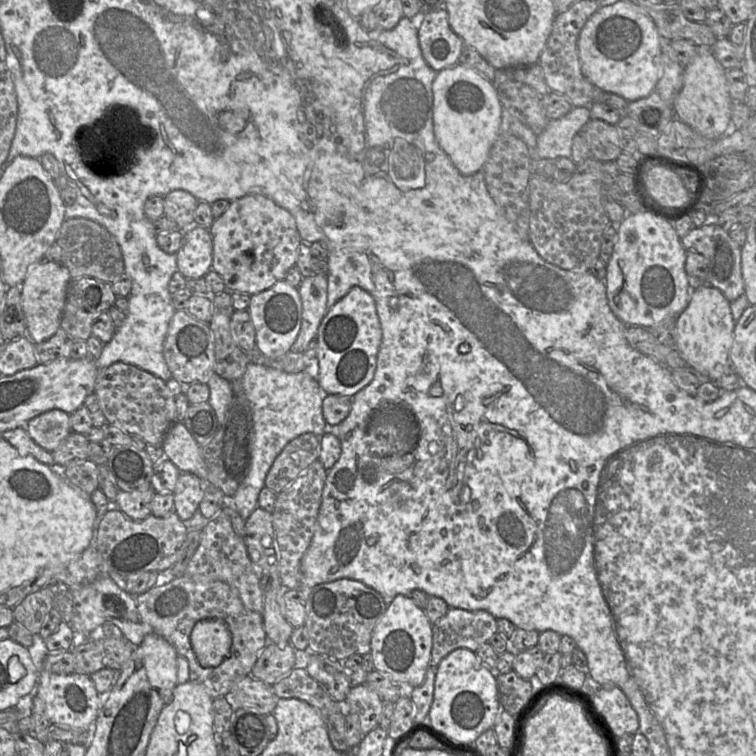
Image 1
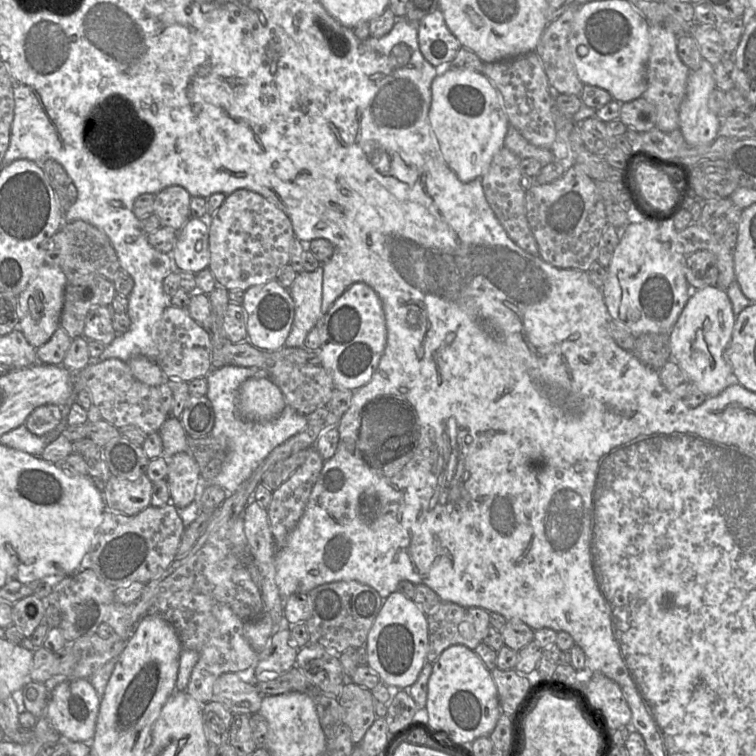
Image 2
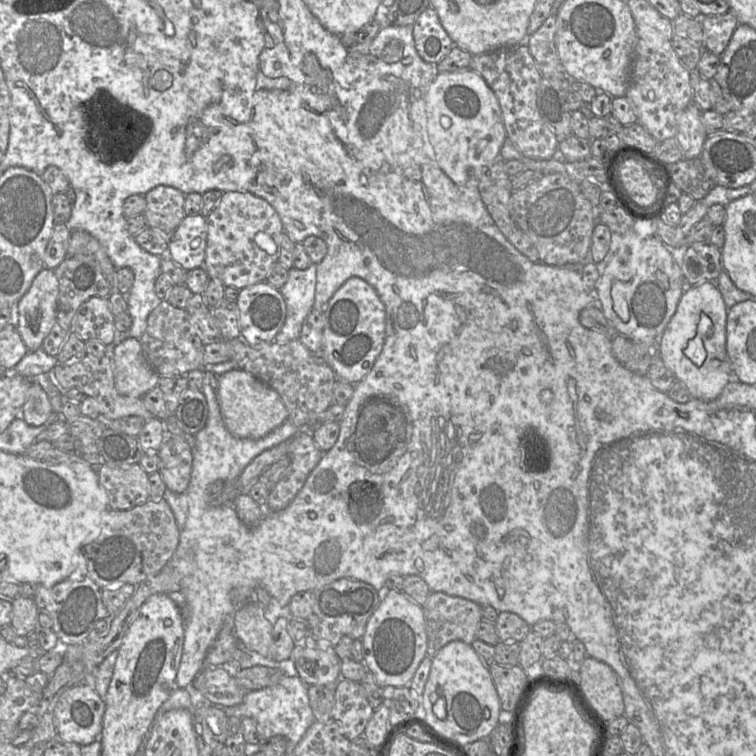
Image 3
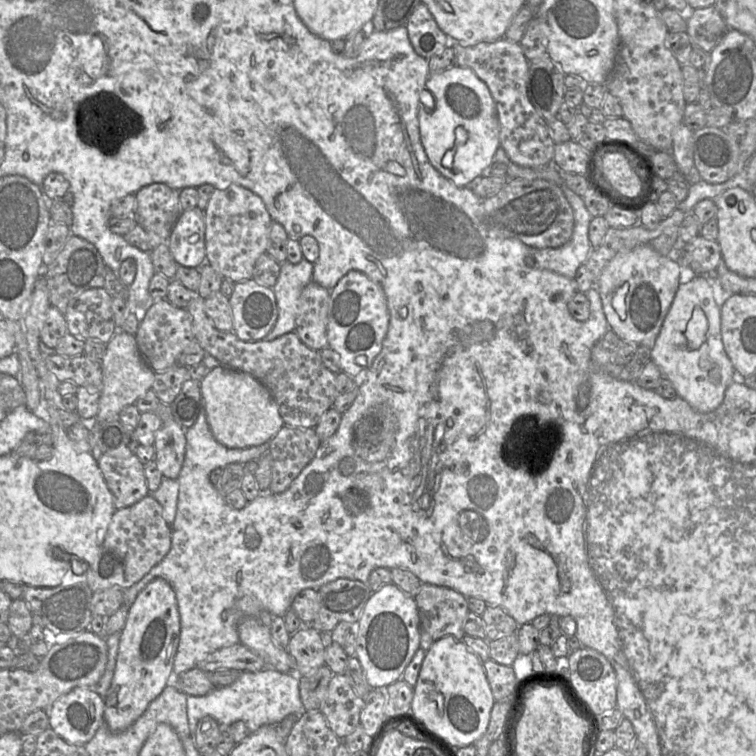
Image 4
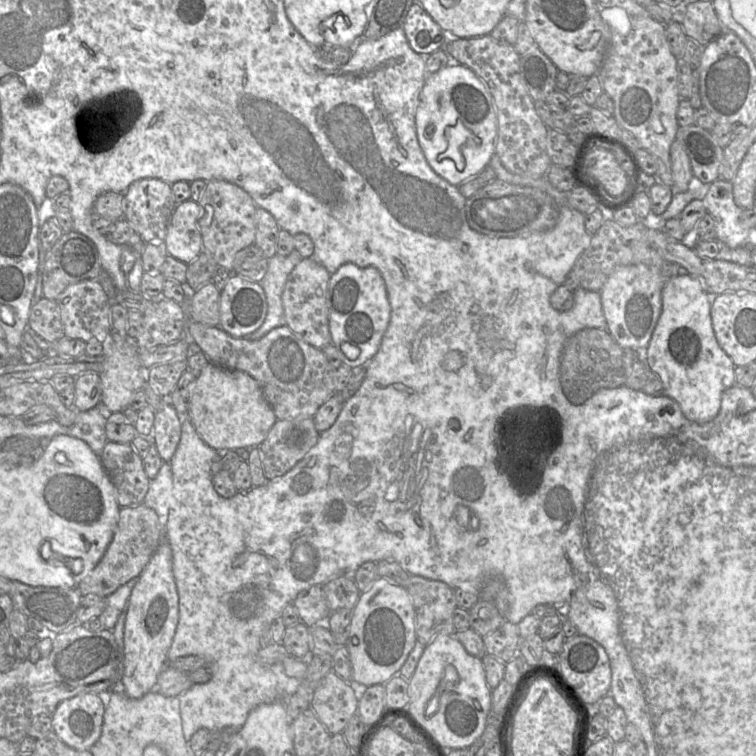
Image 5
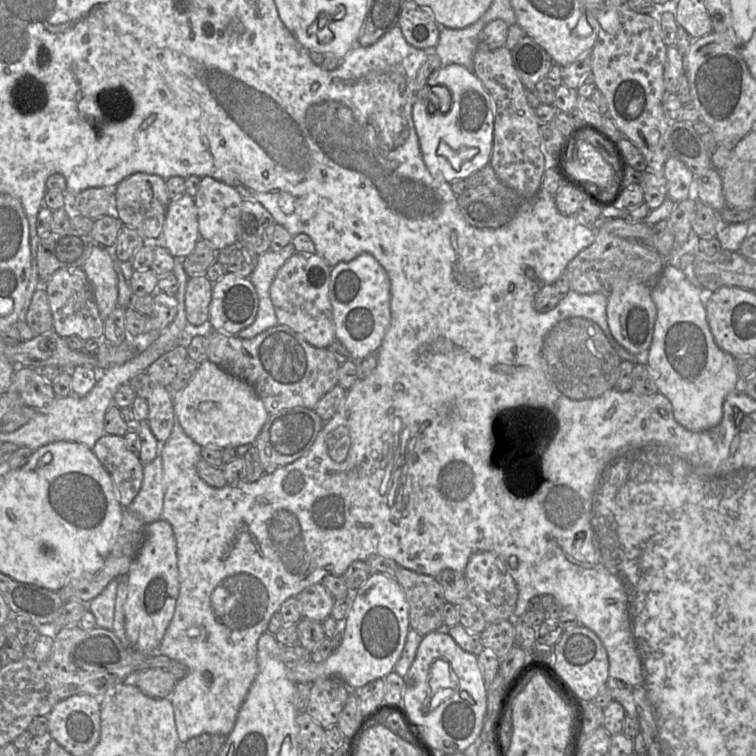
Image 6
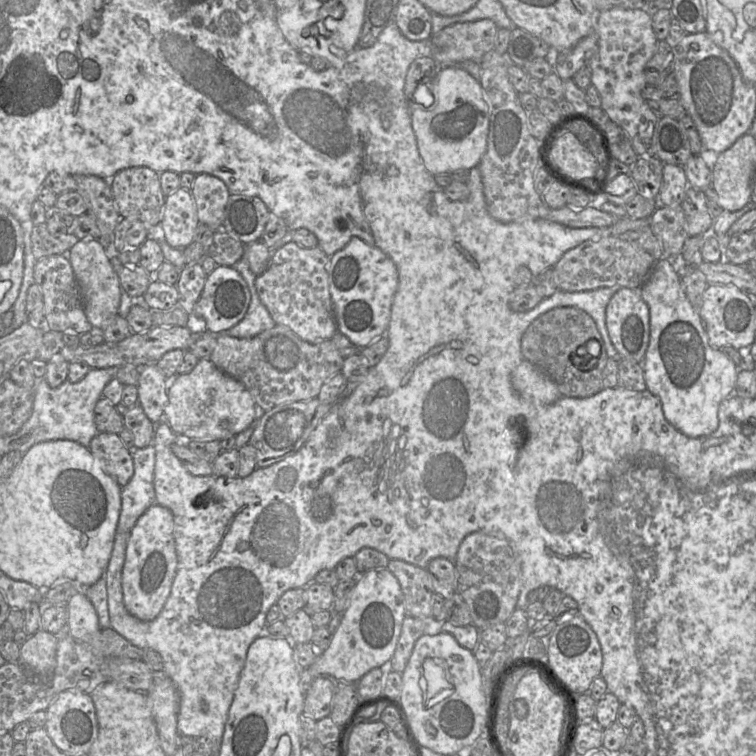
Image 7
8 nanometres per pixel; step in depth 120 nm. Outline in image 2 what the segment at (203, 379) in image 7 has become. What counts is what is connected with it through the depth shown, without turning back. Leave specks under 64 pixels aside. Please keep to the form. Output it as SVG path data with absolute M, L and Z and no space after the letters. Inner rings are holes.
M252 377L238 390L241 415L254 422L267 422L278 417L286 407L280 388L267 377Z

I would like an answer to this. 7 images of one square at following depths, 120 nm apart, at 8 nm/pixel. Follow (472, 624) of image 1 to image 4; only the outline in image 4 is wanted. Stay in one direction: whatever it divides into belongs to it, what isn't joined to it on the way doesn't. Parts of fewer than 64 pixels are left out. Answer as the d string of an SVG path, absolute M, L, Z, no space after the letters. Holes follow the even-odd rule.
M422 583L414 599L420 619L420 648L427 651L434 642L445 636L453 636L457 640L463 639L464 620L469 613L465 596L447 587Z

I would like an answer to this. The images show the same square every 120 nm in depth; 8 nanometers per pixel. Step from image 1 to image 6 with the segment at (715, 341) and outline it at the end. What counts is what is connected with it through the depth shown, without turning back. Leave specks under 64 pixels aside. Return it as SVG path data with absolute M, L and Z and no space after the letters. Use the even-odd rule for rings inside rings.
M665 264L661 274L651 284L651 298L656 306L656 320L647 351L648 367L653 373L657 394L664 395L671 402L673 415L683 427L691 431L714 428L722 419L726 397L734 391L740 391L740 378L734 365L734 357L716 344L701 300L701 290L688 280L682 270Z

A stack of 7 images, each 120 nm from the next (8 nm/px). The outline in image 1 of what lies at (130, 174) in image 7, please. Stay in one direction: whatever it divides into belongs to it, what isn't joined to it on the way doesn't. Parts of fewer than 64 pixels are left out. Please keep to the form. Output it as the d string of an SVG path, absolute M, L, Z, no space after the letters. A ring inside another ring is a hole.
M173 190L164 197L164 215L174 221L183 233L194 225L198 200L188 191Z

